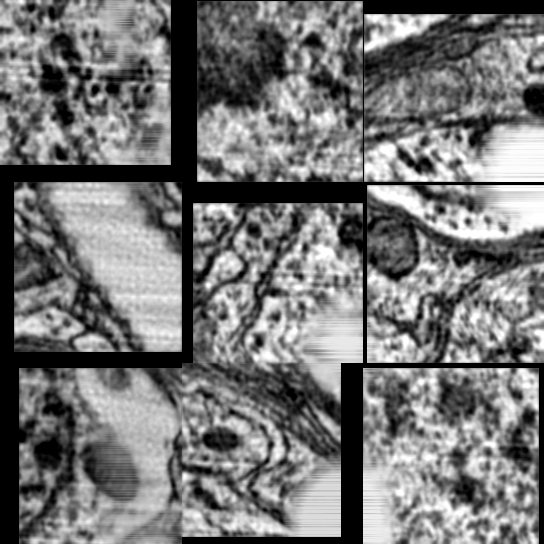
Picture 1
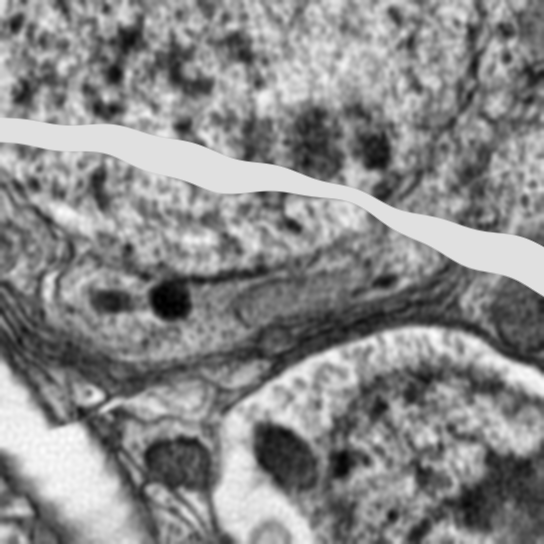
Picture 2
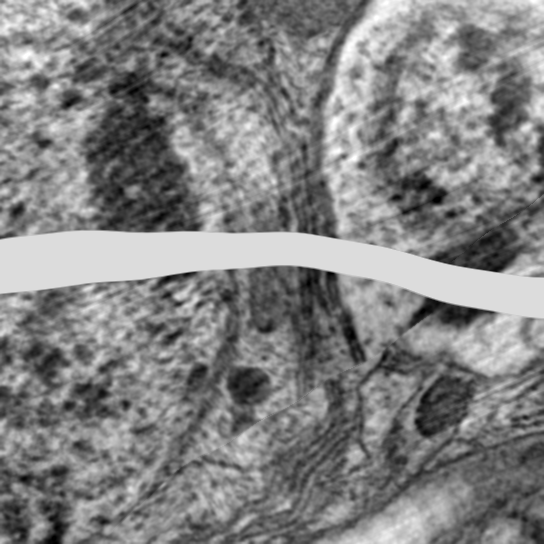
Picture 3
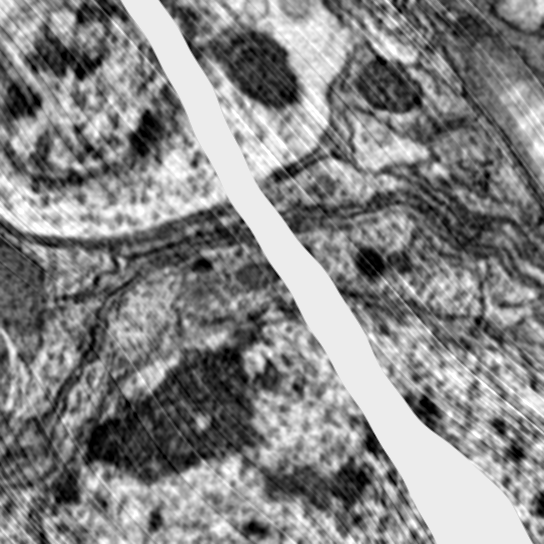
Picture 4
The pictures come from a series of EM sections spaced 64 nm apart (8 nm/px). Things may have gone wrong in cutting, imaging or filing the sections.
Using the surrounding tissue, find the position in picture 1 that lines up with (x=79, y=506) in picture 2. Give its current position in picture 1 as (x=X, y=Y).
(x=118, y=226)

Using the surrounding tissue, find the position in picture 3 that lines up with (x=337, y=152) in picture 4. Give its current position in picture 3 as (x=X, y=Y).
(x=388, y=358)

